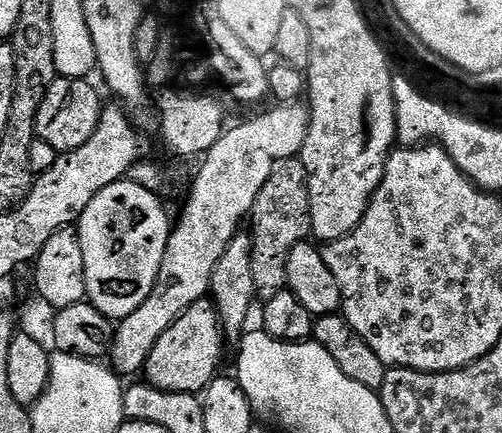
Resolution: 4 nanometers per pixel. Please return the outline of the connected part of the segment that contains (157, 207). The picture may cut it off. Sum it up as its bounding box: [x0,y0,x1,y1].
[77,180,173,320]

